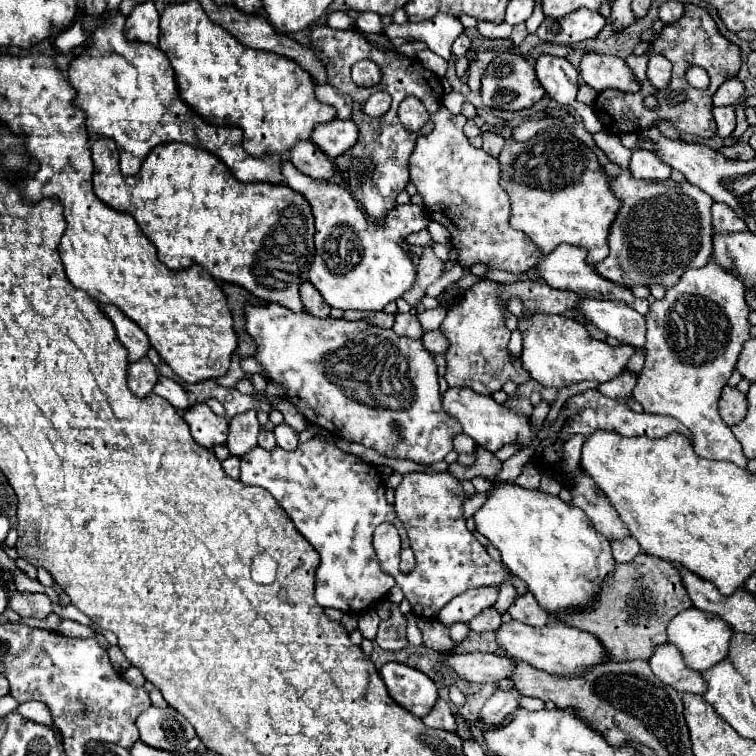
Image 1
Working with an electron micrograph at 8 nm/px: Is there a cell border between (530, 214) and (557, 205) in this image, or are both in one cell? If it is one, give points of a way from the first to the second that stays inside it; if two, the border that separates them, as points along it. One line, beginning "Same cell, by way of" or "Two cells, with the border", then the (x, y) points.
Same cell, by way of (542, 212)

